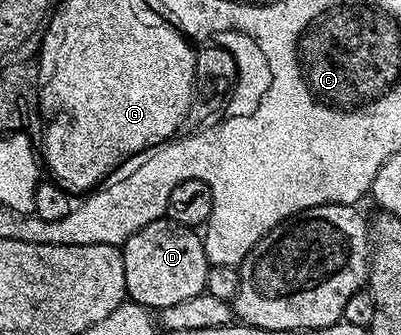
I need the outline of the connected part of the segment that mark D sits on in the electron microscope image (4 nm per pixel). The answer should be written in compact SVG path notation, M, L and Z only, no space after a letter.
M167 217L156 219L151 225L139 229L139 233L123 244L123 254L125 294L142 307L164 309L179 305L202 294L211 279L211 264L205 256L202 236L194 228L173 223Z

